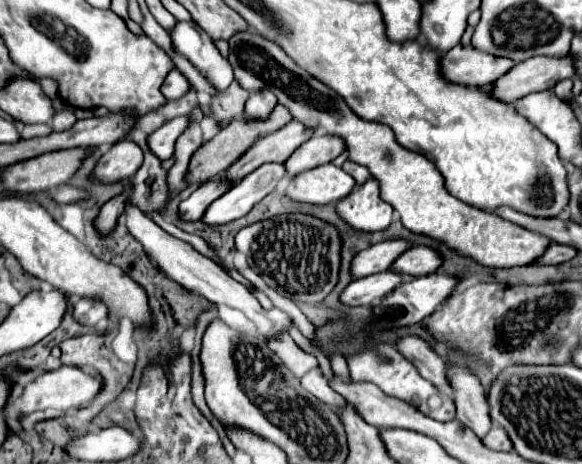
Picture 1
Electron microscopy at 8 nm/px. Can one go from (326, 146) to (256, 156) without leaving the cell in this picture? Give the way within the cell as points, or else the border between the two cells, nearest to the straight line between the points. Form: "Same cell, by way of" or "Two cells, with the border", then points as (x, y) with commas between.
Two cells, with the border (285, 164), (285, 161), (291, 157), (295, 149), (298, 149), (305, 141), (308, 141), (315, 133)

